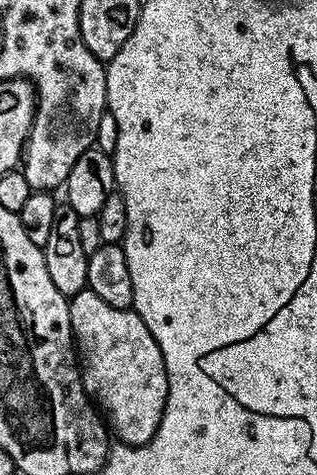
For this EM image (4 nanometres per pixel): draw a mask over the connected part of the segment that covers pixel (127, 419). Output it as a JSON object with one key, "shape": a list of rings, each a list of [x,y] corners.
{"shape":[[[88,286],[79,294],[68,297],[68,301],[75,351],[79,357],[85,392],[103,413],[112,435],[120,443],[148,444],[155,430],[159,430],[167,402],[167,370],[159,342],[151,338],[151,330],[147,330],[143,318],[139,318],[139,314],[132,308],[107,306],[107,302],[103,302],[103,298],[99,298],[99,294],[95,294]]]}

